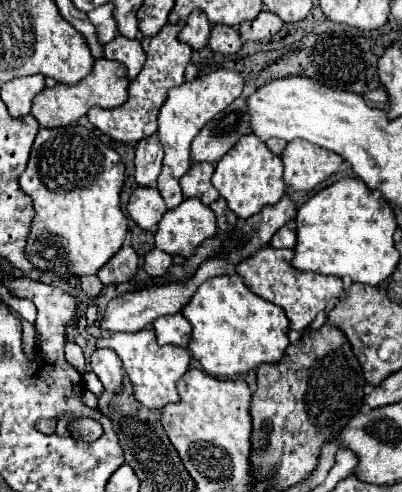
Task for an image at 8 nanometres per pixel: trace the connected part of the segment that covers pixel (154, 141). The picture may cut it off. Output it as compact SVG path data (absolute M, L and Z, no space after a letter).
M150 135L136 145L136 157L134 157L134 179L140 187L152 187L160 175L162 169L162 145L156 135Z

